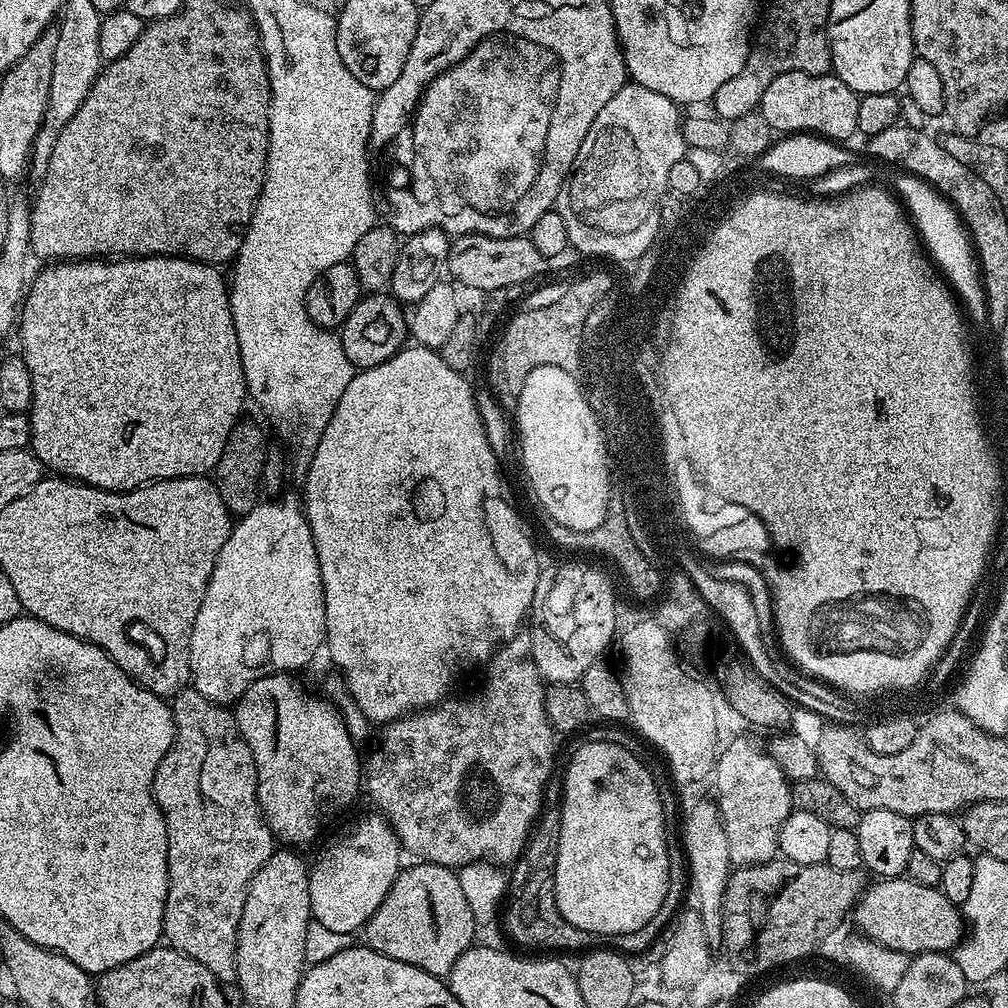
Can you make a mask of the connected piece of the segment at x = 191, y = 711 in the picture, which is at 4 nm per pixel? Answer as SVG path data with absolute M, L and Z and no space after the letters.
M191 686L181 687L180 691L175 693L171 697L170 707L176 723L176 737L166 758L162 758L162 762L158 762L158 770L154 774L152 783L152 792L156 795L156 801L164 815L168 835L168 893L164 907L163 939L177 951L188 955L194 962L206 966L207 970L210 970L210 974L216 976L218 981L232 982L236 979L236 939L238 938L238 922L242 918L242 906L246 902L246 894L254 874L258 874L258 870L262 870L262 866L272 857L274 837L269 831L268 825L264 823L264 817L260 814L260 803L256 797L254 758L250 754L248 743L240 737L235 715L225 705L210 702L210 698L198 694L198 690Z

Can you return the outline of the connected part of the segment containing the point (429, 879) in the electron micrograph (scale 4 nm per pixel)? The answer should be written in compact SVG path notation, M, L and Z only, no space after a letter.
M412 862L412 865L401 867L394 878L394 886L382 898L382 906L374 910L368 923L362 929L367 947L375 952L386 954L386 958L394 958L398 962L406 962L410 966L418 966L430 974L441 978L447 977L448 972L462 958L468 948L473 947L478 925L470 914L470 902L466 902L466 894L462 894L462 882L453 869L444 868L441 864L427 862Z

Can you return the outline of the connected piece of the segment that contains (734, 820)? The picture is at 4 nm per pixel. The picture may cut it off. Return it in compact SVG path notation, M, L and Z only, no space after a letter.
M740 736L716 757L714 803L720 810L720 821L726 834L733 865L751 866L777 859L780 827L792 813L792 790L783 770L756 740Z

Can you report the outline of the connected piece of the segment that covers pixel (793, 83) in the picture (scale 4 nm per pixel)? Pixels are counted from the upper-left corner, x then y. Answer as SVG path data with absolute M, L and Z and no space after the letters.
M791 72L774 78L774 82L766 86L766 94L762 94L758 111L764 115L766 122L770 122L770 126L777 133L815 133L832 141L844 142L847 141L847 136L857 135L859 105L860 96L854 90L850 90L850 86L846 86L846 82L842 82L834 74L815 76L805 72Z

